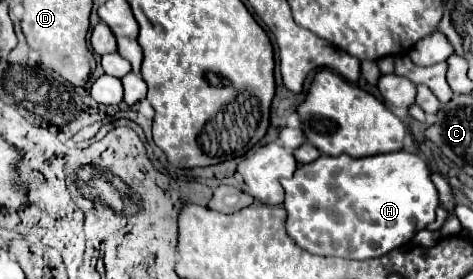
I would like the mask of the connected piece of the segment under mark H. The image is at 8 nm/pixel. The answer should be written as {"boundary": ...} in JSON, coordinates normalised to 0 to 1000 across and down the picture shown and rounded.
{"boundary":[[[839,541],[839,548],[805,548],[805,556],[784,556],[784,563],[738,563],[738,556],[717,556],[717,563],[696,563],[696,556],[679,556],[674,570],[666,570],[662,584],[636,591],[619,634],[611,642],[594,642],[594,663],[603,677],[603,713],[598,713],[598,749],[607,763],[603,778],[603,828],[607,842],[619,857],[619,871],[653,907],[679,914],[679,921],[729,921],[729,928],[784,928],[784,921],[805,921],[839,885],[848,885],[852,871],[860,871],[882,828],[899,821],[899,806],[907,806],[920,785],[920,749],[928,742],[928,692],[924,670],[911,649],[911,620],[899,591],[899,577],[890,563],[882,563],[877,548],[865,541]]]}

